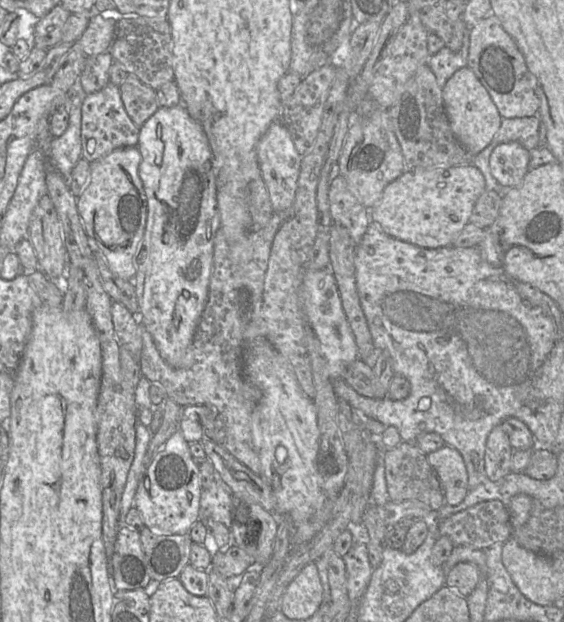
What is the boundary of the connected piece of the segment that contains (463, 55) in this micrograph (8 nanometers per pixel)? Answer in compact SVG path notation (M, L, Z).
M466 30L460 50L452 51L447 46L441 48L428 59L428 65L433 71L437 84L443 88L447 80L460 68L468 66L470 46L470 31Z

